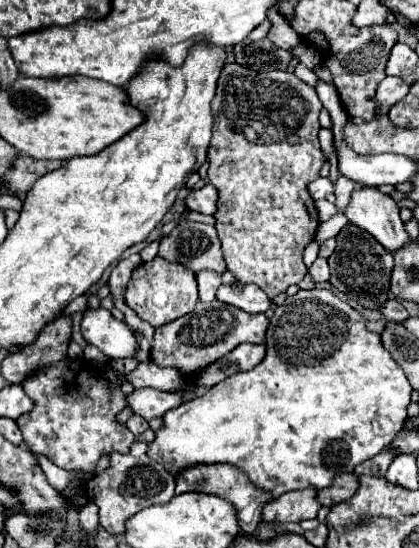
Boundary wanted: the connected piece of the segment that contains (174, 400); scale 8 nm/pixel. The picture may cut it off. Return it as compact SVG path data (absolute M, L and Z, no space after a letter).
M134 390L130 396L128 406L134 410L134 414L140 414L144 420L162 418L170 408L176 408L182 404L180 394L160 392L160 390Z

